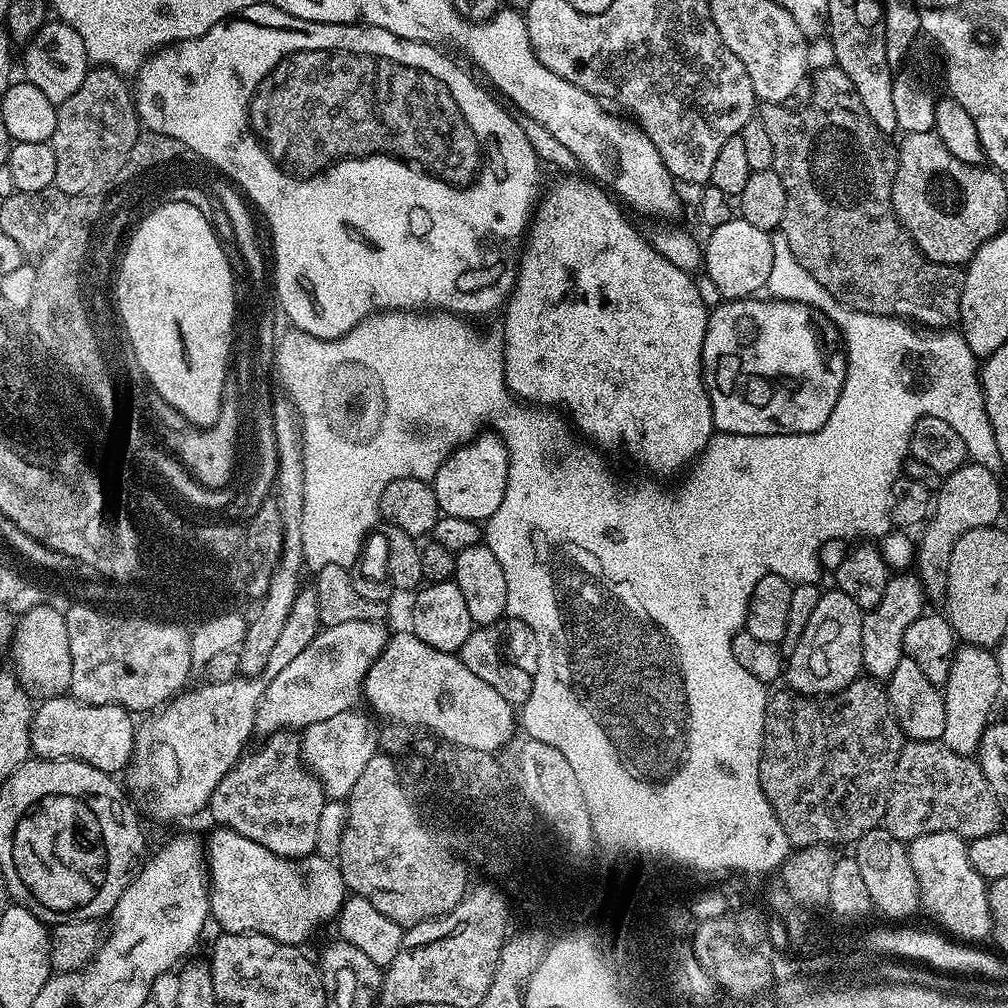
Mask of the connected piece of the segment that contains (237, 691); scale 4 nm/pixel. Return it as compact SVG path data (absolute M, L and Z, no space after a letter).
M239 675L230 682L201 683L201 688L186 690L166 704L157 714L136 729L136 745L132 750L131 767L127 769L127 787L135 803L156 820L184 820L195 812L204 812L208 799L214 794L218 782L244 755L247 742L254 736L256 711L264 696L265 681Z

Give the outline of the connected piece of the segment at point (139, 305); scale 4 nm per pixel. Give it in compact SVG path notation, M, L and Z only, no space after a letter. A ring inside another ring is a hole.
M173 205L166 207L160 214L154 215L144 223L138 236L134 237L132 249L125 251L123 258L119 261L120 270L118 273L118 320L123 325L123 331L130 349L136 355L136 361L145 377L152 384L153 390L161 396L173 408L176 414L181 416L187 423L196 424L197 427L208 430L215 420L222 414L220 409L224 406L225 381L229 379L228 366L231 361L231 351L228 348L229 324L232 319L232 294L231 287L235 284L234 268L225 268L225 260L221 256L216 241L212 239L210 222L204 223L204 236L206 238L196 238L188 232L190 228L190 214L184 205Z

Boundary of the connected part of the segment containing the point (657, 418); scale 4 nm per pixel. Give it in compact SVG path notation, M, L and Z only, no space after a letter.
M564 174L552 184L552 189L543 193L542 199L535 205L534 215L531 217L526 239L522 244L522 251L518 256L518 267L516 269L516 285L512 287L512 292L506 301L506 307L503 309L504 315L504 340L502 339L502 351L504 354L504 381L508 384L508 391L513 397L519 398L521 401L527 402L532 406L555 406L557 409L563 410L565 413L572 412L571 423L576 423L575 431L581 432L584 436L589 436L596 445L601 449L604 448L620 448L624 444L624 448L632 456L637 456L646 467L652 472L676 472L680 467L691 465L696 457L704 451L708 444L708 439L714 434L712 426L712 403L708 397L708 390L704 386L704 367L702 366L702 350L704 349L704 339L710 330L710 308L702 302L702 294L698 294L698 286L696 280L691 275L682 270L678 270L678 266L674 266L674 262L666 262L666 258L662 258L662 254L658 254L658 250L654 250L651 239L647 235L644 236L624 217L623 212L612 202L613 197L608 195L597 183L586 180L575 180L577 177L572 174Z

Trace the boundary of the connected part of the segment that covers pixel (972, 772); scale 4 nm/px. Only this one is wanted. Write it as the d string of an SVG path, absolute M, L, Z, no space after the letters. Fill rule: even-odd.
M938 740L905 741L882 821L890 834L905 842L940 832L956 833L969 840L999 831L1002 819L997 796L973 757L956 754Z

